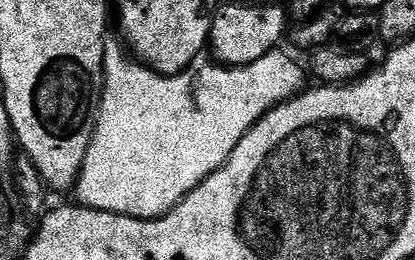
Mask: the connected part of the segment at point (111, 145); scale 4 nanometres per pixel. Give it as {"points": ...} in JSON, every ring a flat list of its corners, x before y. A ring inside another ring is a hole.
{"points":[[111,39,108,40,107,46,105,47,105,59,103,60,103,96,99,103,99,111,95,118,95,133,91,136,91,142,89,143,89,151,85,155,85,159,83,160,83,170,79,172,79,183,77,186,77,194,79,193,79,198,77,198,78,204,80,206,96,209,97,211,109,211,110,213,116,213,117,215,125,215,126,217,142,217,144,219,150,219,153,217,163,217,165,216,173,207,177,207,181,202,183,202,183,198,189,196,196,189,200,183,205,180,209,175,213,175,225,162,229,159,229,155,233,155,233,151,237,147,237,143,241,143,241,139,243,136,249,132,257,122,262,119,262,117,269,112,270,109,276,109,278,105,283,105,286,101,290,101,292,97,299,96,300,93,304,92,305,84,303,85,303,73,305,77,305,69,298,65,297,62,294,61,291,57,278,57,279,55,272,55,270,57,262,57,261,59,257,59,257,63,255,65,240,65,238,66,237,71,233,71,232,66,230,65,220,65,216,63,214,60,208,59,206,56,199,56,193,64,191,64,186,71,183,73,179,73,176,77,163,77,160,73,154,73,152,69,147,68,146,65,143,64,142,61,136,61,134,56,118,40]]}

